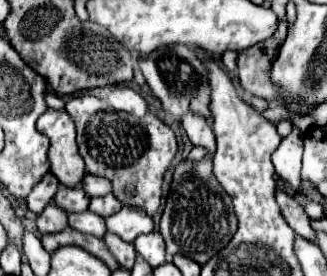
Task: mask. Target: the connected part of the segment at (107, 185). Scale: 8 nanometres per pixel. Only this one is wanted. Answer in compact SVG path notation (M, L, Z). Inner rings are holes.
M85 175L81 187L85 193L89 193L89 197L111 193L111 181L107 181L105 177L99 177L99 175Z

